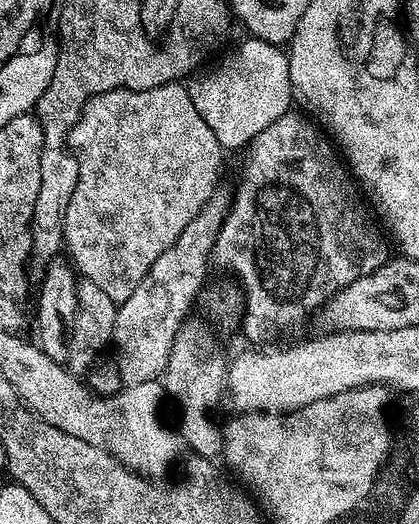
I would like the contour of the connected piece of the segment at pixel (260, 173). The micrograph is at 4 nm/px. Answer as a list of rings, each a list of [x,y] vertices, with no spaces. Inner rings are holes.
[[[289,111],[278,119],[274,119],[274,123],[270,123],[270,127],[266,127],[266,131],[259,133],[247,153],[248,158],[245,159],[244,166],[240,169],[240,178],[236,181],[236,194],[234,192],[231,194],[228,214],[222,223],[222,231],[218,231],[218,239],[212,248],[211,264],[229,269],[233,273],[233,275],[231,274],[233,278],[240,277],[238,285],[244,298],[242,330],[244,329],[245,335],[252,341],[270,341],[276,336],[280,337],[283,333],[290,332],[291,329],[298,328],[307,319],[308,313],[315,314],[320,306],[325,305],[339,289],[346,288],[347,285],[354,283],[364,274],[372,273],[375,269],[380,268],[385,261],[389,260],[389,242],[386,240],[385,234],[378,228],[377,222],[370,216],[341,154],[334,148],[333,142],[322,132],[321,126],[315,120],[305,116],[303,112]]]

